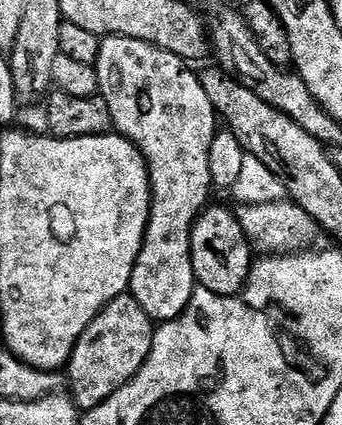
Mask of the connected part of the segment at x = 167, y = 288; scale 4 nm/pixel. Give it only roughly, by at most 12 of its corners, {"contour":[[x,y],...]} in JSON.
{"contour":[[108,36],[95,67],[152,208],[130,293],[169,322],[197,288],[192,229],[214,185],[201,75]]}

